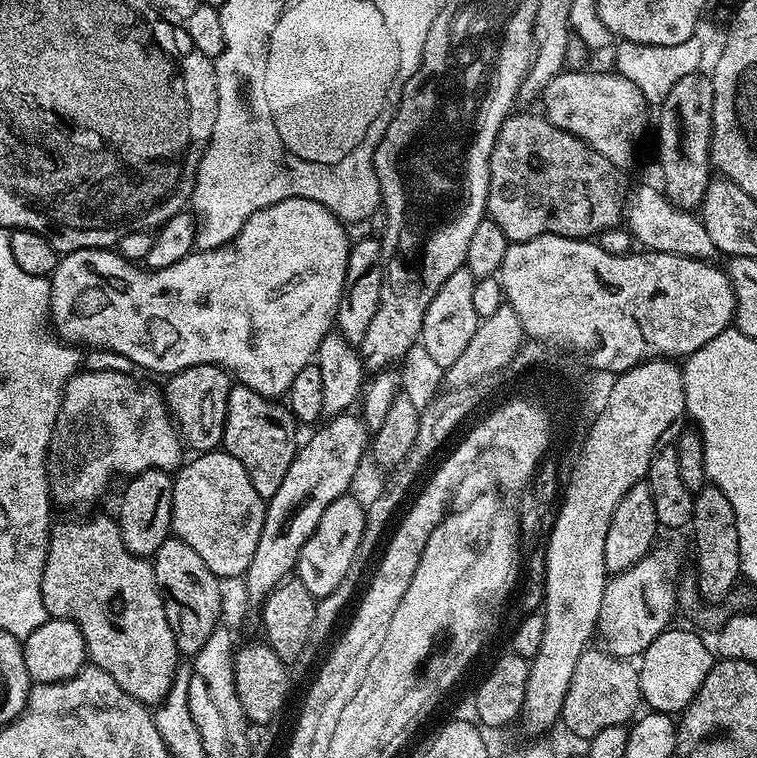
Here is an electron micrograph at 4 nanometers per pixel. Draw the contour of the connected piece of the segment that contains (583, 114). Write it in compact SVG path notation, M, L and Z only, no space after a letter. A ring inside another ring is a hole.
M565 70L556 75L554 82L546 86L542 97L543 115L554 126L586 141L617 170L625 170L636 160L640 139L648 128L650 104L635 82L620 76L617 71L586 71Z

